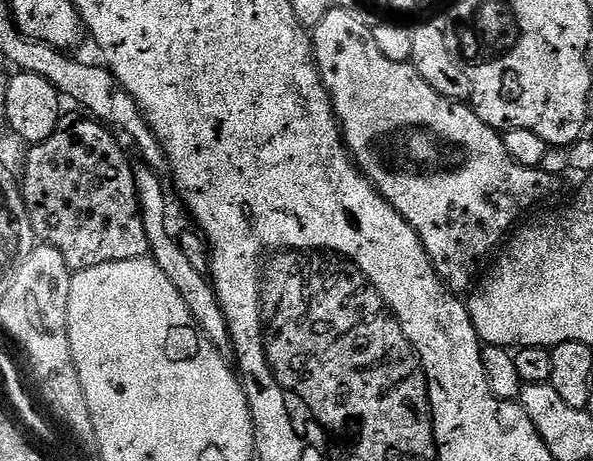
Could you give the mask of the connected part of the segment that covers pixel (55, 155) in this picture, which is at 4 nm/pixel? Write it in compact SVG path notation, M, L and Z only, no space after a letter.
M97 119L87 120L88 121L74 121L71 125L63 124L51 137L44 139L39 145L29 146L29 148L25 150L27 153L26 162L22 165L22 177L20 173L22 204L25 213L30 219L29 227L31 227L35 238L37 238L39 242L56 247L56 251L60 251L60 255L64 255L64 259L72 271L87 269L88 267L100 267L104 263L112 263L113 261L136 259L137 257L149 254L150 251L150 244L145 237L146 232L144 231L142 215L138 211L138 192L136 191L136 179L134 178L135 166L133 164L130 165L129 159L126 158L125 151L118 146L119 138L115 136L107 126L103 125L102 122Z

